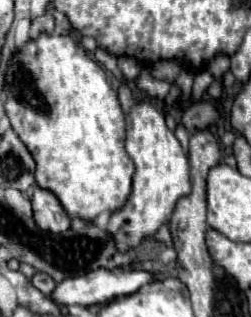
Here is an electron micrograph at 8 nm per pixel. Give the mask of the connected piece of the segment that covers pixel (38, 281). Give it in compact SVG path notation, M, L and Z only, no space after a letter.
M35 272L35 276L31 278L31 284L33 284L35 288L39 288L43 294L51 294L51 292L55 290L53 278L51 278L49 274L45 274L45 272Z

